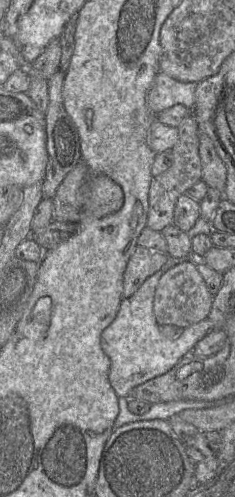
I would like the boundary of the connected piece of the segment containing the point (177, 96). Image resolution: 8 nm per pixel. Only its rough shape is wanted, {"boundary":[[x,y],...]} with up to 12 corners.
{"boundary":[[160,72],[147,93],[155,117],[174,105],[193,110],[197,85]]}

